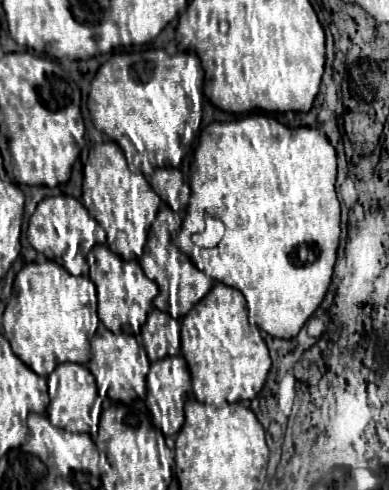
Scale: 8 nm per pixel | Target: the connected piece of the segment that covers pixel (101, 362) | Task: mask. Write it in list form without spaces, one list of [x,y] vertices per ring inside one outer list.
[[[100,326],[90,344],[92,344],[92,358],[88,362],[88,368],[96,378],[100,396],[106,396],[120,404],[130,404],[132,400],[145,399],[146,374],[150,368],[150,360],[146,356],[146,350],[136,342],[136,338],[124,334],[112,334],[108,328]]]

